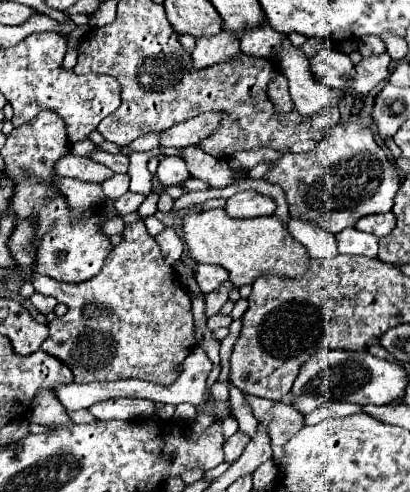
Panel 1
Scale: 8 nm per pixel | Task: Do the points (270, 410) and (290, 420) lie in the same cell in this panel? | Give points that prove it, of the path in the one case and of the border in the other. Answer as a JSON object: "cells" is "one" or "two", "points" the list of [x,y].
{"cells":"one","points":[[281,415]]}

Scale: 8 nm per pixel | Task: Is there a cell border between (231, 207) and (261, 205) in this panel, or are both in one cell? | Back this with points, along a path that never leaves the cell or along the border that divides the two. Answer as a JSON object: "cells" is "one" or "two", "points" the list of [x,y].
{"cells":"one","points":[[245,204],[256,200]]}

